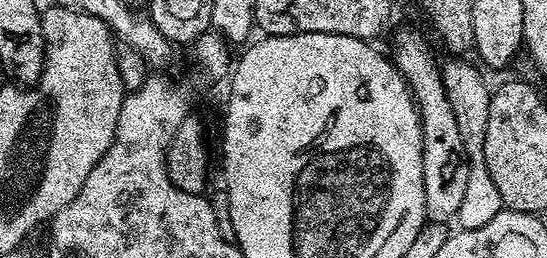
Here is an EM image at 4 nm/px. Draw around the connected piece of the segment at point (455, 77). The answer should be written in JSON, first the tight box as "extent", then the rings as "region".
{"extent":[441,57,504,231],"region":[[[451,57],[448,60],[448,63],[444,62],[441,67],[443,84],[445,93],[449,97],[449,105],[453,105],[453,121],[457,121],[469,169],[457,223],[465,231],[481,229],[481,225],[489,225],[489,221],[493,221],[493,217],[497,217],[497,213],[504,210],[501,193],[497,193],[497,185],[493,185],[493,177],[489,177],[489,169],[485,165],[485,133],[489,126],[489,101],[492,88],[487,87],[486,81],[483,80],[484,72],[474,62],[465,63],[467,61],[461,57]]]}

